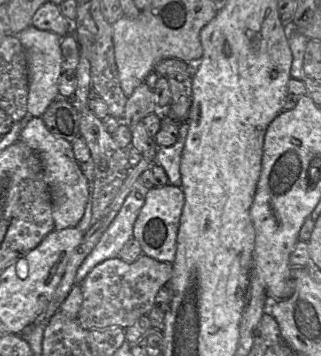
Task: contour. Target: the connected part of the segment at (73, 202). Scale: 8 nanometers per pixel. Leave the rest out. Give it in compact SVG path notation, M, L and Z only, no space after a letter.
M41 117L31 118L21 131L19 141L32 148L41 160L51 194L54 230L76 227L84 215L89 191L88 180L75 159L72 144L51 134Z

